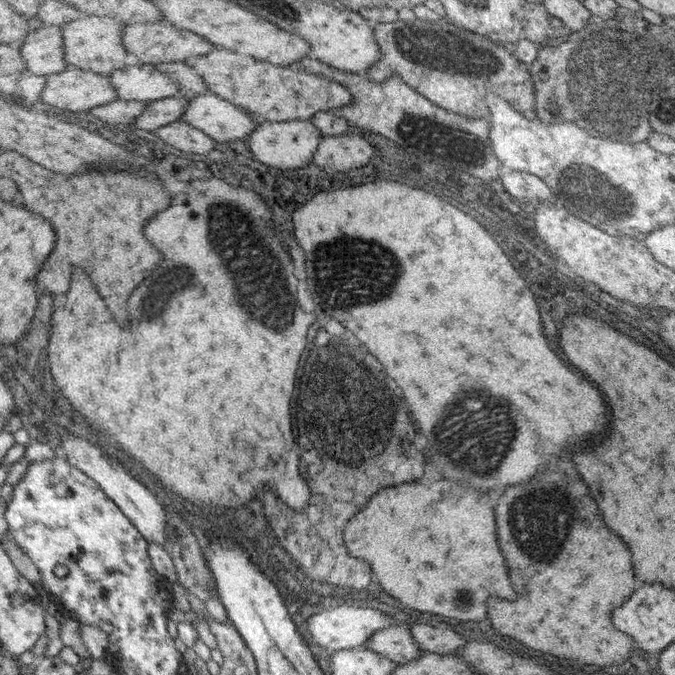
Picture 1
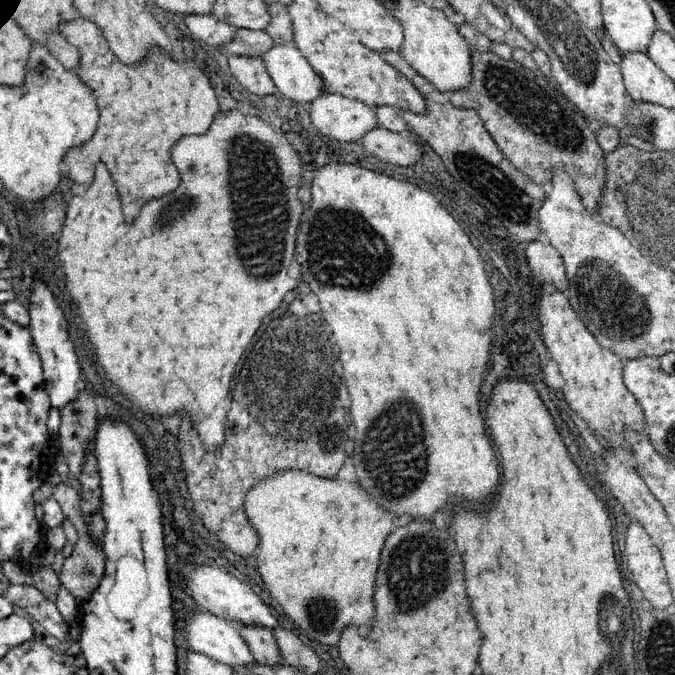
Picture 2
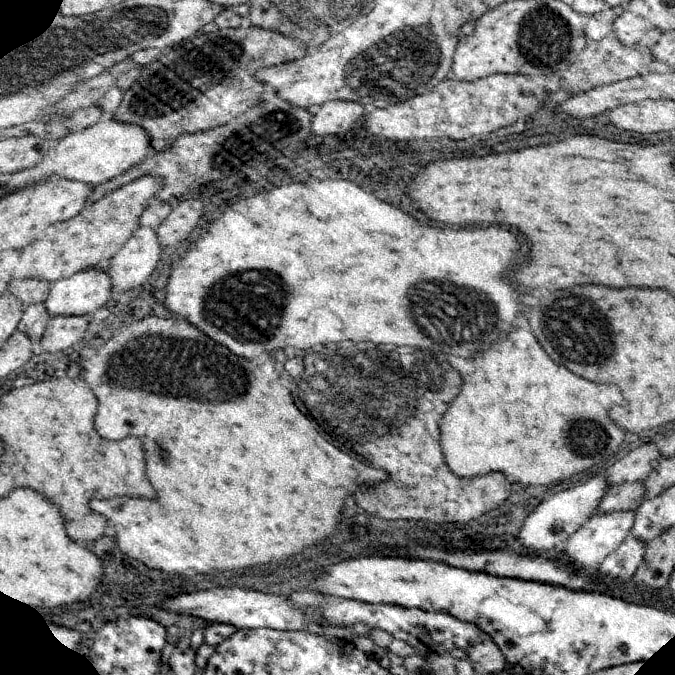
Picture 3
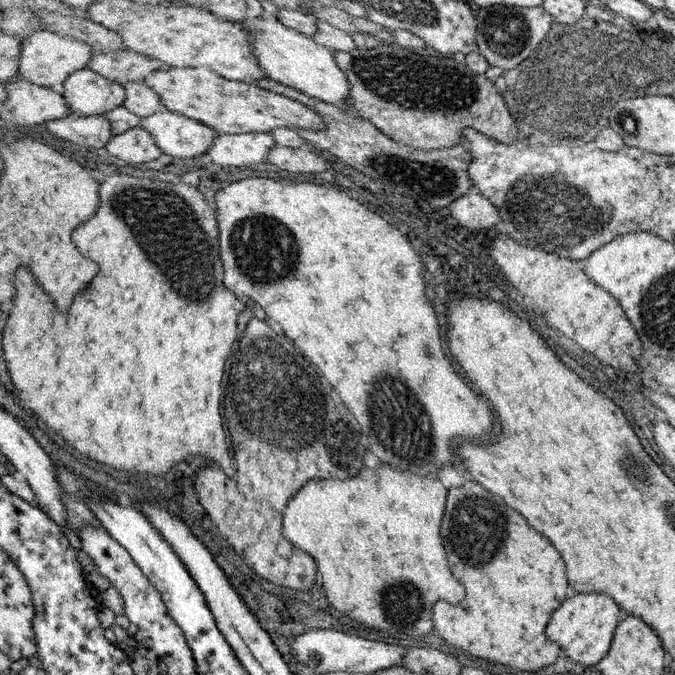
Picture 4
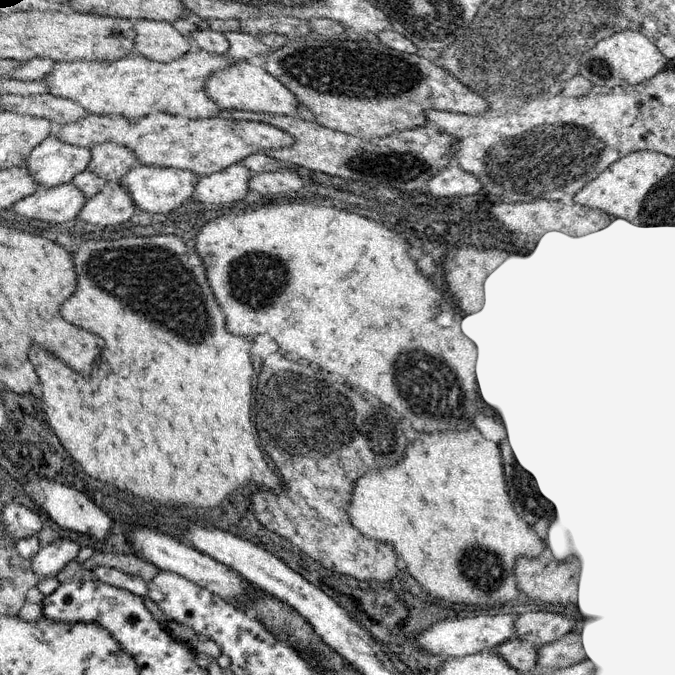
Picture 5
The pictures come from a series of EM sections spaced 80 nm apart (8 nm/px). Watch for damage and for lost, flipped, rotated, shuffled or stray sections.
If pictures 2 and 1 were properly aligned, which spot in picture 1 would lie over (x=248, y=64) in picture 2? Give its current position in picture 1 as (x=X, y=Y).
(x=181, y=128)

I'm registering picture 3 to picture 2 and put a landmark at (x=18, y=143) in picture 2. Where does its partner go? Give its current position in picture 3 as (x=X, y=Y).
(x=53, y=580)

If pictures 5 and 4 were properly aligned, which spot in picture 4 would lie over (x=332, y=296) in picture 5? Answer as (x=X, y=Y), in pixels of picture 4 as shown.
(x=325, y=284)

